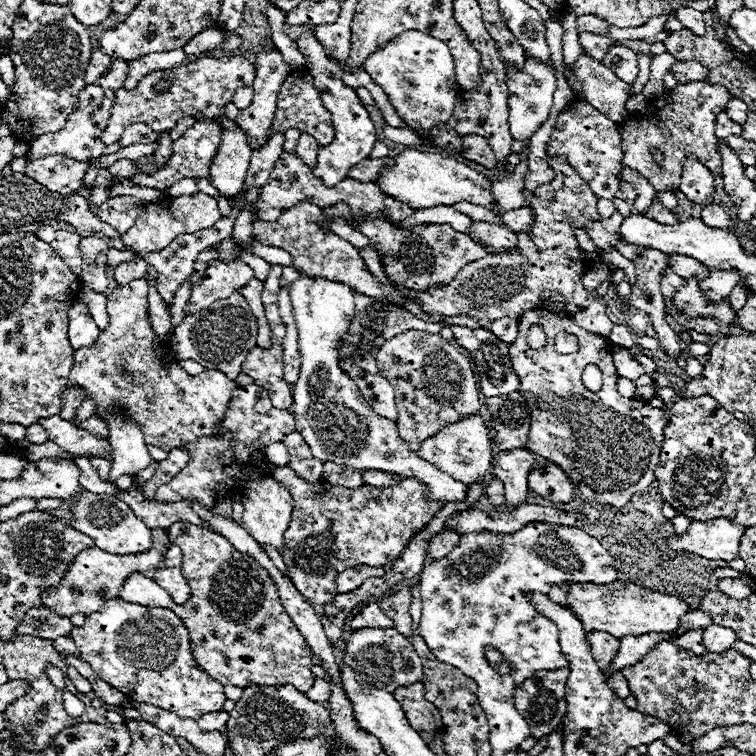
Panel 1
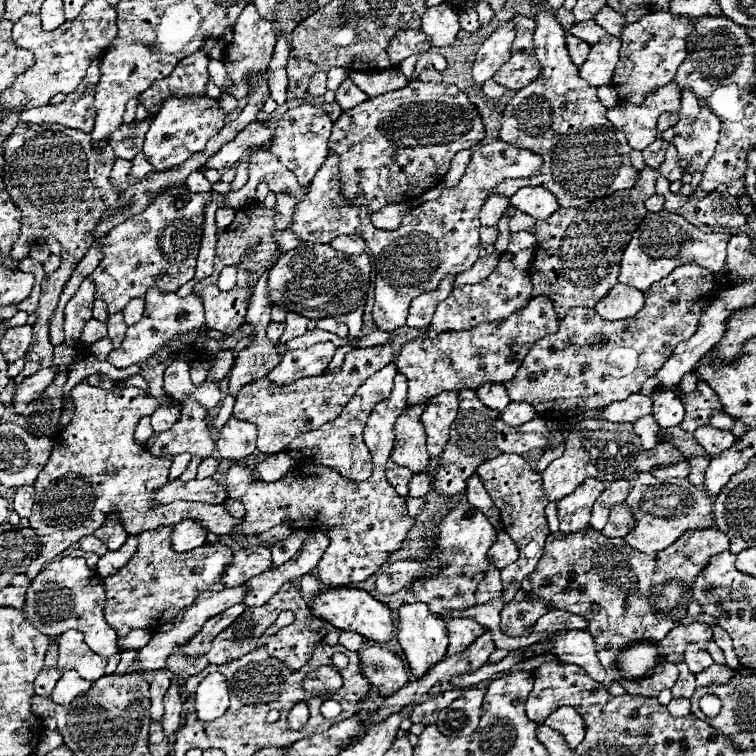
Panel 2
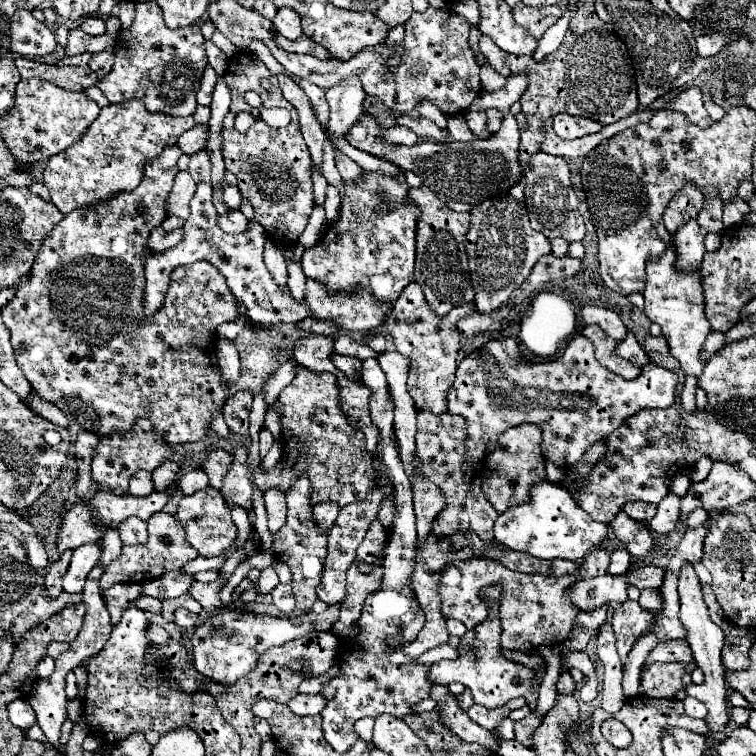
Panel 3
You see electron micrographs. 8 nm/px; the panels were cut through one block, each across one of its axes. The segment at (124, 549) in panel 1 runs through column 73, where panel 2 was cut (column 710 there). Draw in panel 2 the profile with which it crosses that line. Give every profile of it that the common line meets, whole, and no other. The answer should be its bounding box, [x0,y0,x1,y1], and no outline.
[624,472,712,552]

